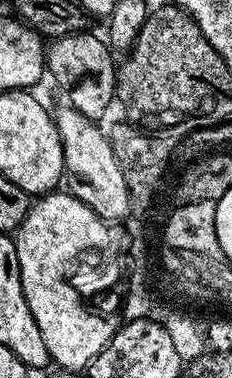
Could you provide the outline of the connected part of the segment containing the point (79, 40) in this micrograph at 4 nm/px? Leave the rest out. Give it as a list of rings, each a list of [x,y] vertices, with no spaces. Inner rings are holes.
[[[84,30],[54,41],[45,52],[45,68],[61,87],[67,88],[67,96],[70,107],[76,108],[81,114],[85,114],[93,121],[98,121],[111,108],[111,103],[117,100],[117,64],[111,61],[113,52],[110,47],[101,39],[90,36],[90,31]]]

